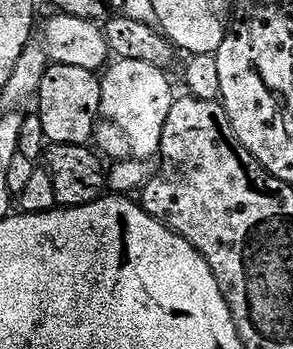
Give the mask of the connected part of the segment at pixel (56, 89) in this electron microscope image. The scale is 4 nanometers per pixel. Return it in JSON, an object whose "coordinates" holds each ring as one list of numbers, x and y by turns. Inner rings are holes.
{"coordinates":[[57,63,38,79,40,99,40,127,52,143,83,143,93,138,101,114,100,93,102,79,97,72,87,71,74,65]]}

